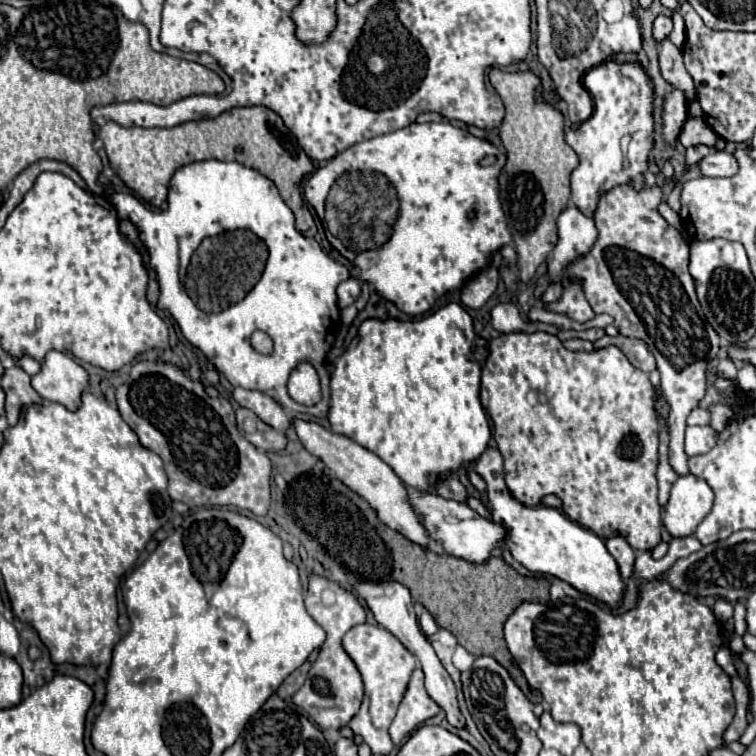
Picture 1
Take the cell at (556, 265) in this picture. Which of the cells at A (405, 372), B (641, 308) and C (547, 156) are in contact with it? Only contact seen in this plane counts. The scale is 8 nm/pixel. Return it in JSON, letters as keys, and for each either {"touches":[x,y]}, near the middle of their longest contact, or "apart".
{"A":"apart","B":{"touches":[586,251]},"C":{"touches":[557,231]}}

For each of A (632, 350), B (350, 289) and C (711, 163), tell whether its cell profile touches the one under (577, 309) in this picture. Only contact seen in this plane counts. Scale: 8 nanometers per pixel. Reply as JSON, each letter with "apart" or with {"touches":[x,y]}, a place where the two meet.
{"A":"apart","B":"apart","C":"apart"}

